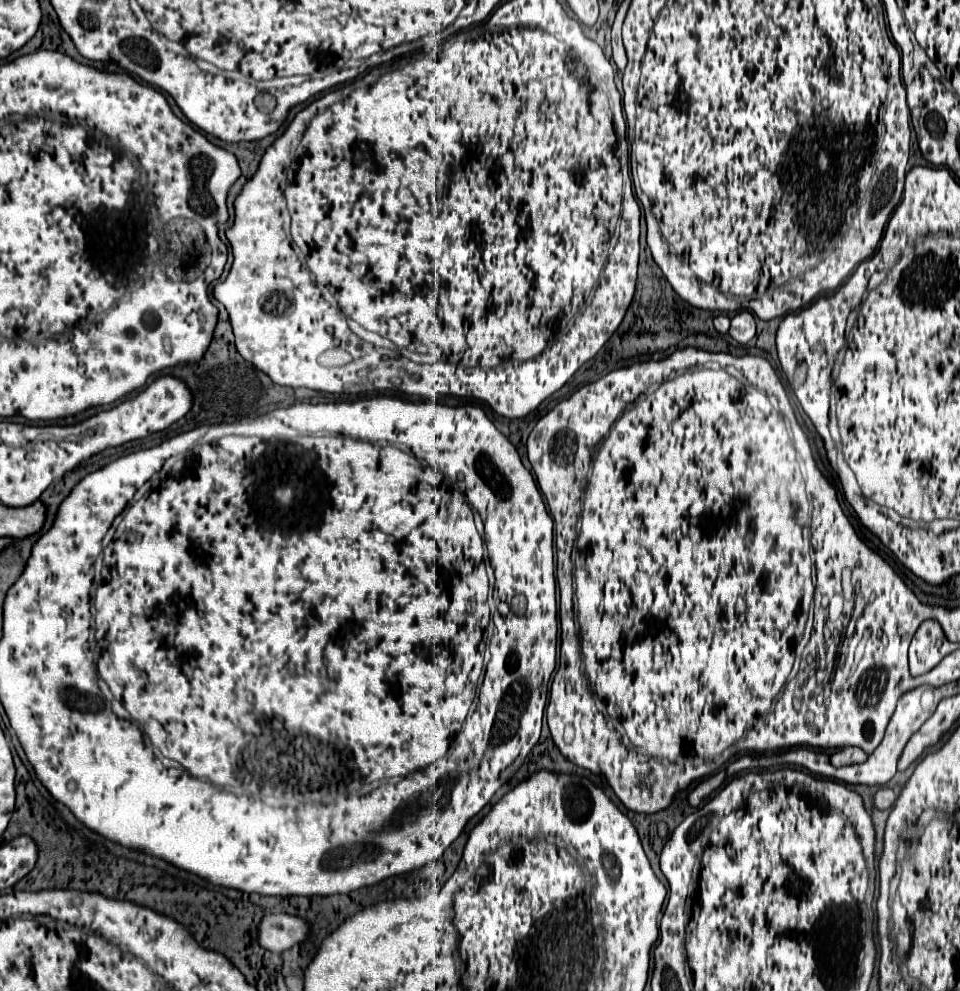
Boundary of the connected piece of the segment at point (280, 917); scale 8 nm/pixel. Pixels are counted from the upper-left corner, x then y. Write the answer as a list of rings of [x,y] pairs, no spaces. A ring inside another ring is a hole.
[[[269,914],[263,916],[257,926],[257,940],[261,948],[269,952],[283,952],[293,944],[303,942],[307,936],[307,924],[289,914]]]

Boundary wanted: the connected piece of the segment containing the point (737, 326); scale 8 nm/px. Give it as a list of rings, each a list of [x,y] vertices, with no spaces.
[[[747,310],[737,312],[737,314],[731,318],[729,336],[731,336],[733,340],[737,340],[739,344],[747,344],[747,342],[755,336],[755,318],[753,318],[753,314],[747,312]]]

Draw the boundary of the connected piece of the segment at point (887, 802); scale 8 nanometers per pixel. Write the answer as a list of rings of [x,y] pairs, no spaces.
[[[879,788],[873,796],[873,806],[877,810],[887,810],[893,806],[893,802],[895,802],[895,792],[889,788]]]

